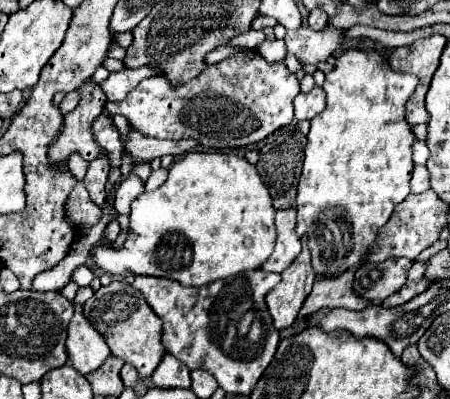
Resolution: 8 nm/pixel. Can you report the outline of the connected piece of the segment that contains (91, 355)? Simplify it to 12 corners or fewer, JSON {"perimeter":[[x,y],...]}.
{"perimeter":[[83,315],[67,327],[67,357],[87,375],[109,357],[105,339]]}

